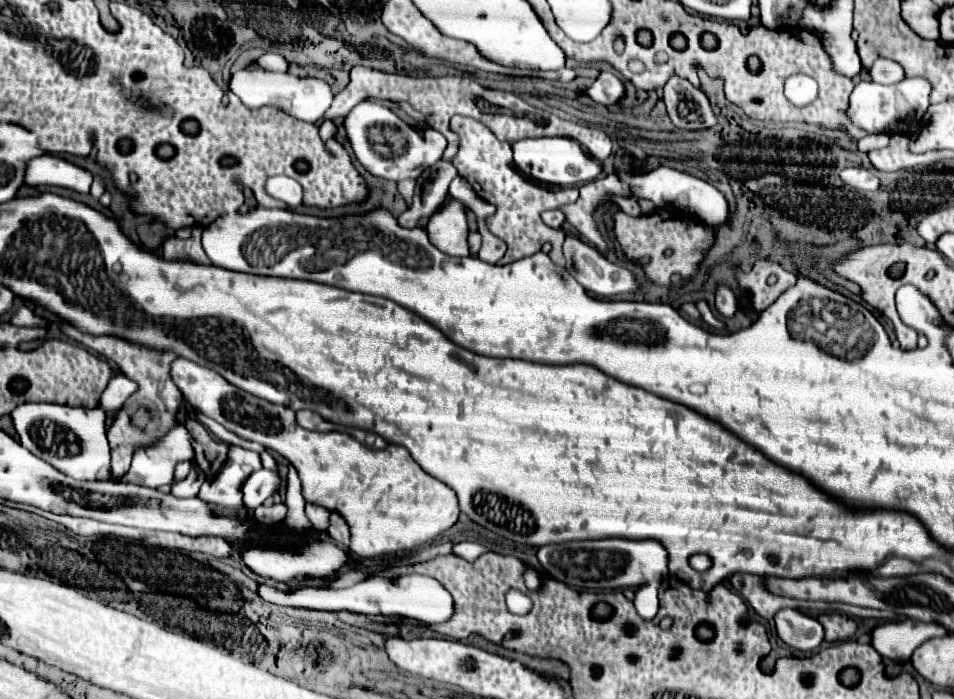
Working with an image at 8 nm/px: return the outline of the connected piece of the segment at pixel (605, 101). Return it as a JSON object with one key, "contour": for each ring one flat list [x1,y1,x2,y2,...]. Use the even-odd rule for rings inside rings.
{"contour":[[600,73,600,77,584,91,584,95,588,95,594,103,610,107,620,103,624,97,624,85,618,77,614,77,614,73]]}

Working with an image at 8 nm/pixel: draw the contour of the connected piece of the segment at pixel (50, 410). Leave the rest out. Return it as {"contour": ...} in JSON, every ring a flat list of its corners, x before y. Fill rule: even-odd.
{"contour":[[22,403,12,411,12,421,20,443,78,481,108,481,110,475,110,445,106,439,106,413,98,409,68,407,58,403]]}

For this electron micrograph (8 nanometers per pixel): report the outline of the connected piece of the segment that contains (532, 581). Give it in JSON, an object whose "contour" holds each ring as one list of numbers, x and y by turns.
{"contour":[[528,565,528,571,524,573,524,583,526,583,526,587,528,587,530,591,538,591,538,589,542,587,542,573]]}

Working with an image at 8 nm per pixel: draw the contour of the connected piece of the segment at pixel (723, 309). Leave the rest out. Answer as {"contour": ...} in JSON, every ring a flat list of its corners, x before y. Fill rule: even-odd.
{"contour":[[726,285,718,287,718,291,716,291,716,309,718,309,718,313,724,315,724,317,734,317,736,307,738,307,738,299,730,291,730,287,726,287]]}

